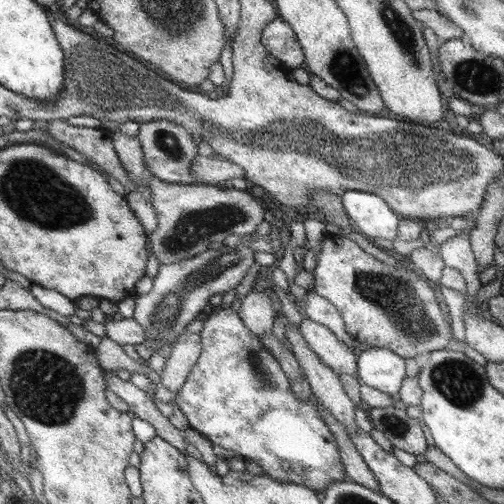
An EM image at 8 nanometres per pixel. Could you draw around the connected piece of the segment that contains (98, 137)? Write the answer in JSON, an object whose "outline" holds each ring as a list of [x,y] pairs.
{"outline":[[[53,120],[49,122],[47,132],[66,146],[74,148],[76,152],[84,154],[88,160],[95,162],[100,170],[106,170],[107,174],[114,176],[127,191],[134,188],[132,179],[115,152],[110,130],[77,127],[66,121]]]}

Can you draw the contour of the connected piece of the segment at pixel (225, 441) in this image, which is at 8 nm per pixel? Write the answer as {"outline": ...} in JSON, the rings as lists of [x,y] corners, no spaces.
{"outline":[[[217,306],[204,320],[199,335],[203,351],[174,399],[188,419],[190,428],[210,440],[212,445],[234,450],[245,459],[251,459],[264,469],[269,478],[280,483],[300,483],[322,491],[329,485],[347,480],[337,440],[319,414],[317,396],[312,394],[308,402],[297,399],[292,382],[277,357],[242,322],[241,315],[232,306]]]}

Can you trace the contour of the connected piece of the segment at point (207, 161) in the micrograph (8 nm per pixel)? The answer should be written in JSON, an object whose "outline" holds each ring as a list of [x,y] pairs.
{"outline":[[[198,155],[193,162],[192,171],[197,175],[198,183],[222,186],[226,180],[244,177],[244,169],[230,159],[218,156],[208,157]]]}

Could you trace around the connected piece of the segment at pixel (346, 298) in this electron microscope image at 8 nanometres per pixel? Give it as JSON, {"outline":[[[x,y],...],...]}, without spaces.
{"outline":[[[329,234],[320,242],[314,276],[313,291],[338,309],[346,332],[358,345],[386,347],[394,354],[410,358],[448,348],[452,330],[431,284],[402,263],[392,267],[366,253],[353,239]]]}

